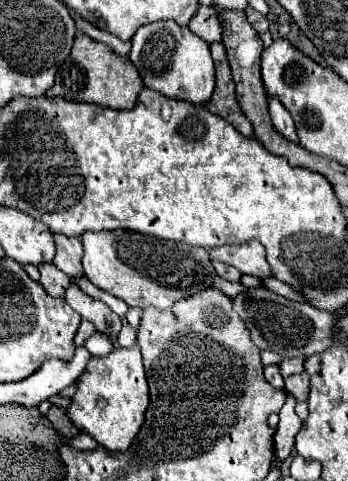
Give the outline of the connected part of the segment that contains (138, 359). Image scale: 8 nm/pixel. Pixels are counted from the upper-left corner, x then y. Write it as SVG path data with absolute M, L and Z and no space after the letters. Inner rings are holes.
M116 346L104 358L90 358L86 370L78 378L76 394L70 400L72 402L66 408L66 416L76 428L90 434L102 448L110 452L126 450L138 434L150 402L140 348Z

